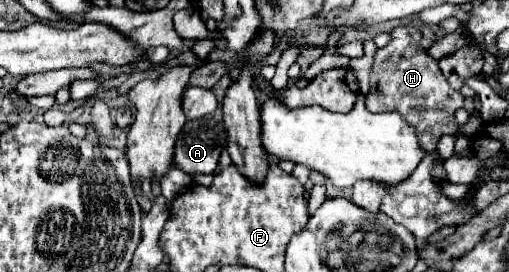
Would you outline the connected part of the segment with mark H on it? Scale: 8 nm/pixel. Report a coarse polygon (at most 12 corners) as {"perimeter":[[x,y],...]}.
{"perimeter":[[400,26],[376,50],[366,106],[400,112],[432,152],[464,96]]}

